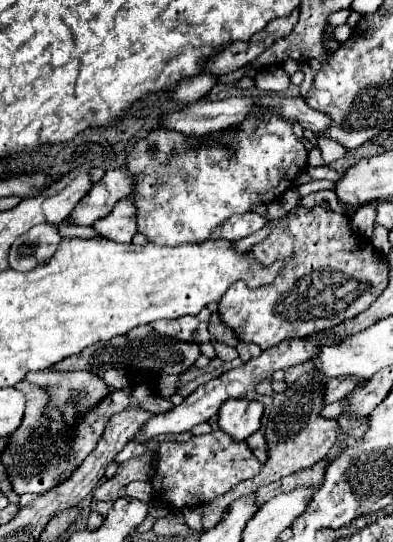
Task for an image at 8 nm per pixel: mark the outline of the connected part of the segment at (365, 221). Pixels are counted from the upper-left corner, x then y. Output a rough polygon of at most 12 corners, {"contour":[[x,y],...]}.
{"contour":[[363,205],[351,216],[355,233],[368,239],[374,229],[376,211]]}

